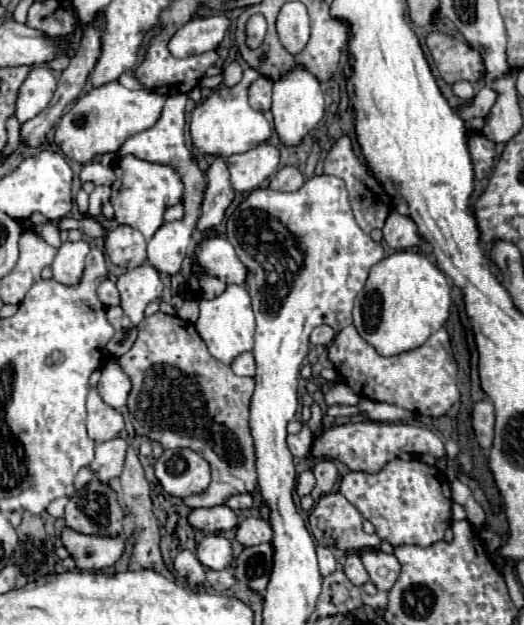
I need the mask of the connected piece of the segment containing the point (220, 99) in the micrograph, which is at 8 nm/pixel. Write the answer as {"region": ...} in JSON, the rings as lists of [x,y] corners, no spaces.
{"region":[[[249,67],[244,70],[241,83],[237,83],[235,87],[219,87],[217,91],[213,91],[211,97],[207,97],[193,109],[189,121],[189,135],[197,151],[215,157],[229,157],[235,153],[245,153],[269,139],[271,135],[269,121],[261,111],[251,109],[247,103],[247,89],[259,76],[258,71],[253,71]]]}

